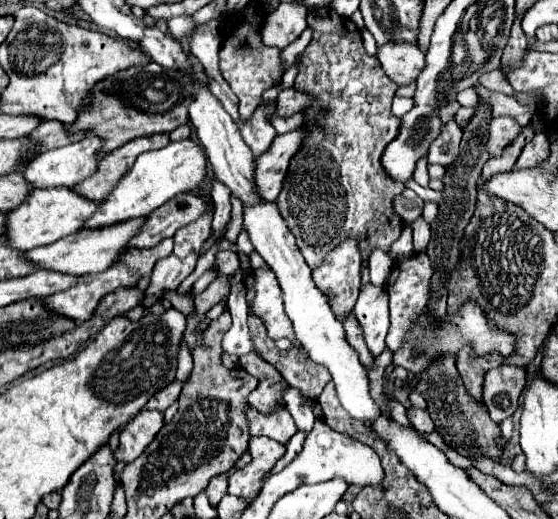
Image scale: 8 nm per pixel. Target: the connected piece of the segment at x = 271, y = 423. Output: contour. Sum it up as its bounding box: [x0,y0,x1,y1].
[247,407,297,443]

